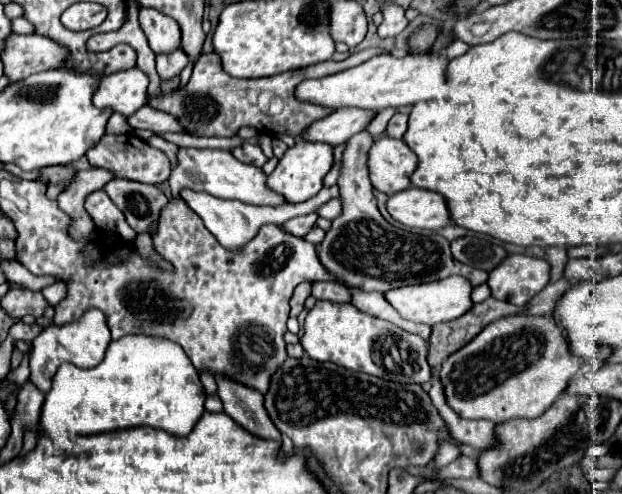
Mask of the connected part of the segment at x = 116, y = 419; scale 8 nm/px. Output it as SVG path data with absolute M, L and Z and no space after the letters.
M132 336L112 340L104 360L88 370L62 364L54 376L52 390L46 394L40 430L50 438L50 452L62 456L72 436L100 434L134 426L154 426L176 436L186 436L204 412L206 392L200 374L188 362L176 342L164 338Z

